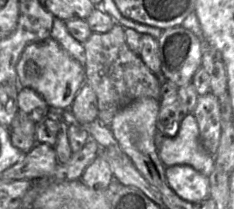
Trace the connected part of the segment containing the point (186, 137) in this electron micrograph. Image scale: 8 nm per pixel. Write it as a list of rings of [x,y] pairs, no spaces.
[[[188,113],[179,124],[175,136],[166,136],[158,151],[164,166],[188,165],[205,176],[209,176],[215,160],[203,146],[197,121]]]

